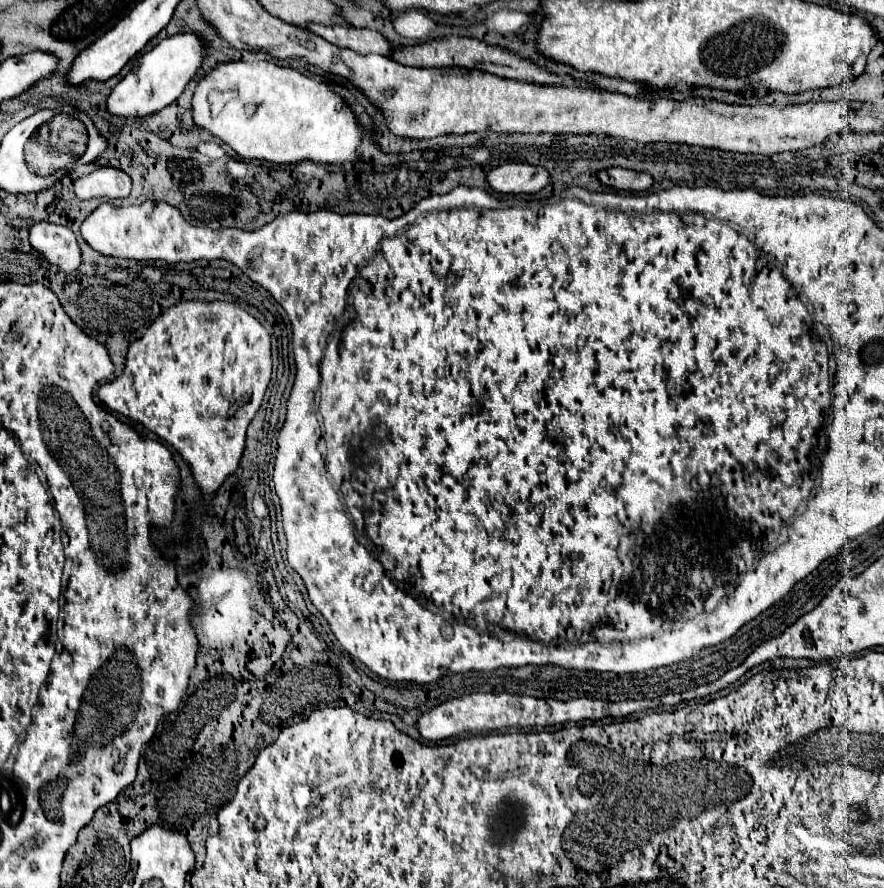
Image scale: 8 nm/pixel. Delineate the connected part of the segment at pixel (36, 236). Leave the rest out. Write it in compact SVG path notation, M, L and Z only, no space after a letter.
M38 222L30 228L30 244L48 262L64 272L74 272L82 264L82 252L74 232L62 224Z

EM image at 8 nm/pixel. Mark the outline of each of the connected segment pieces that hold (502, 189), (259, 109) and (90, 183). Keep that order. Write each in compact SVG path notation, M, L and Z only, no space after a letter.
M510 162L490 170L486 182L500 194L534 194L548 184L548 172L542 166Z
M228 62L228 64L222 64L220 68L214 68L210 70L196 86L196 92L194 92L194 100L192 100L192 106L194 106L194 122L202 128L206 128L208 132L212 132L214 136L218 136L224 144L228 144L230 148L234 148L242 158L248 158L248 160L270 160L270 162L278 162L278 164L294 164L294 162L300 162L300 160L312 160L312 162L320 162L320 164L344 164L344 162L358 162L360 160L360 146L362 146L362 140L364 140L364 128L360 124L360 120L356 118L356 114L350 110L348 102L332 92L328 86L324 84L318 84L314 82L312 78L300 74L298 70L294 68L282 68L282 66L276 66L272 62Z
M102 166L74 182L74 192L80 200L90 198L126 198L132 192L132 178L112 166Z

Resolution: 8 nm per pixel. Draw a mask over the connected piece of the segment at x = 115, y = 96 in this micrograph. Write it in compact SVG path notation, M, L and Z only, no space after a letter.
M184 32L164 38L158 46L154 46L150 52L144 52L136 60L136 72L132 70L118 82L118 86L108 96L108 112L116 116L148 116L164 106L178 100L178 96L184 92L184 88L204 70L208 44L198 32Z

